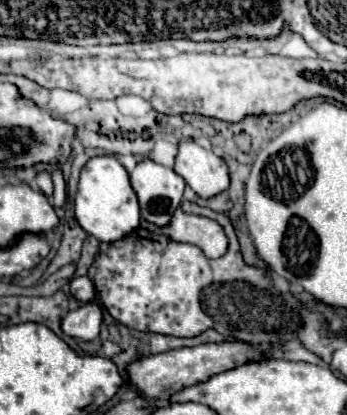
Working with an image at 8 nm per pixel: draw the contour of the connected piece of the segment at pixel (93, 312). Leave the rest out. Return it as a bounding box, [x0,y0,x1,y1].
[63,301,101,341]

